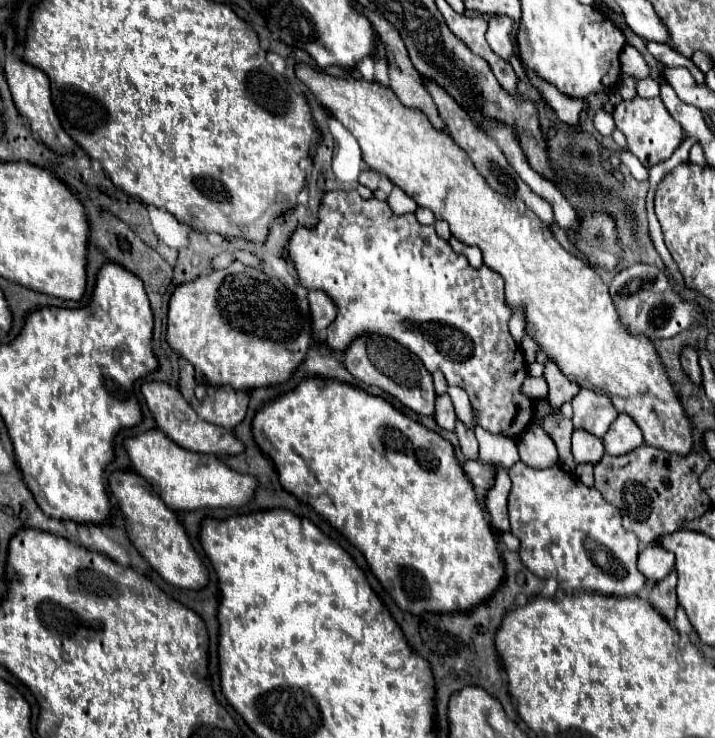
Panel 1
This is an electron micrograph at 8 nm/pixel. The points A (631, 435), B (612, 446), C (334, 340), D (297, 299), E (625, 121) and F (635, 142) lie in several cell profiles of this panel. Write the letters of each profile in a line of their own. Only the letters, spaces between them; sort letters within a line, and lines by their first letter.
A B
C
D
E F

